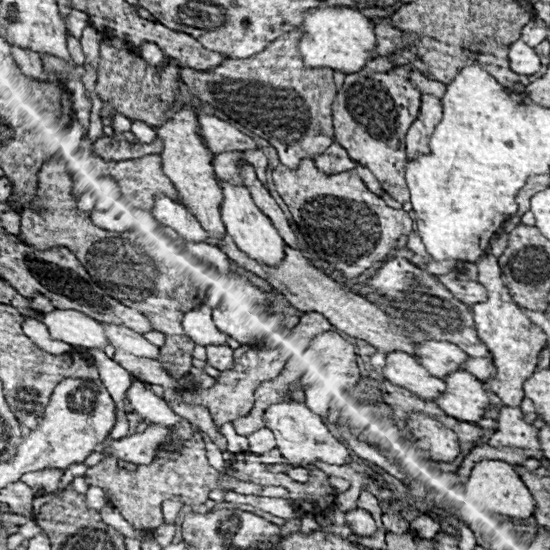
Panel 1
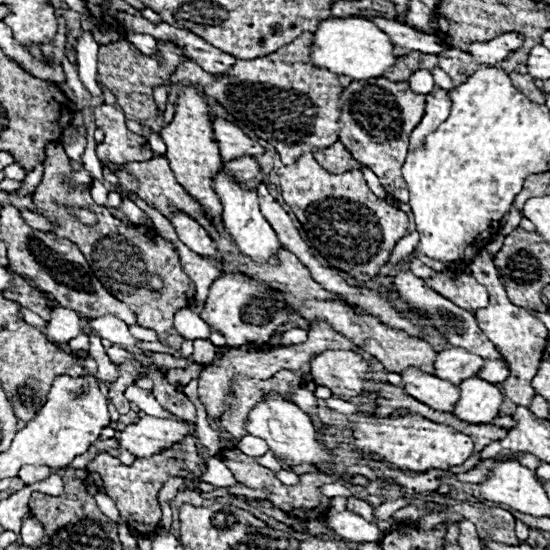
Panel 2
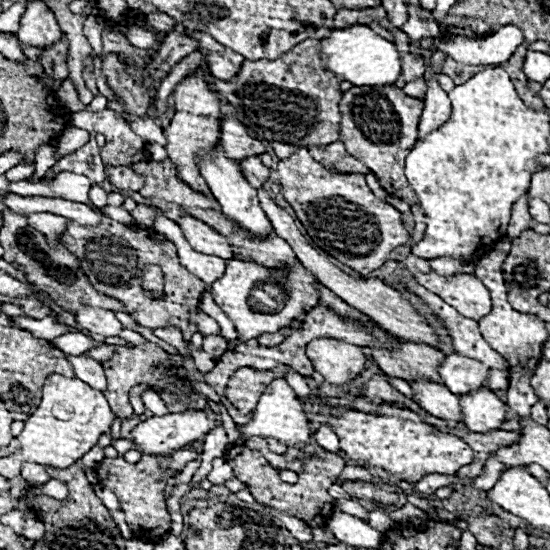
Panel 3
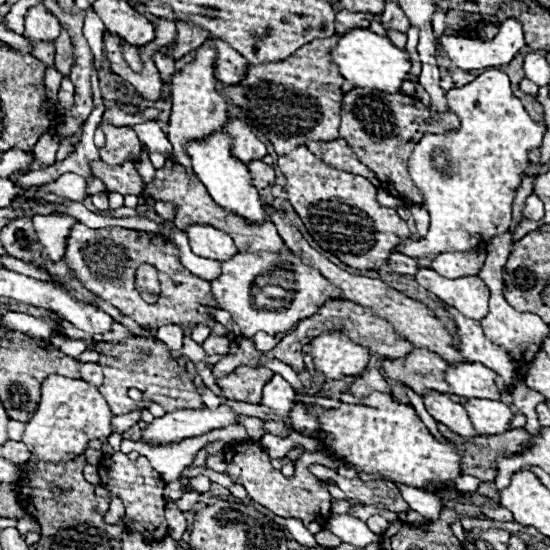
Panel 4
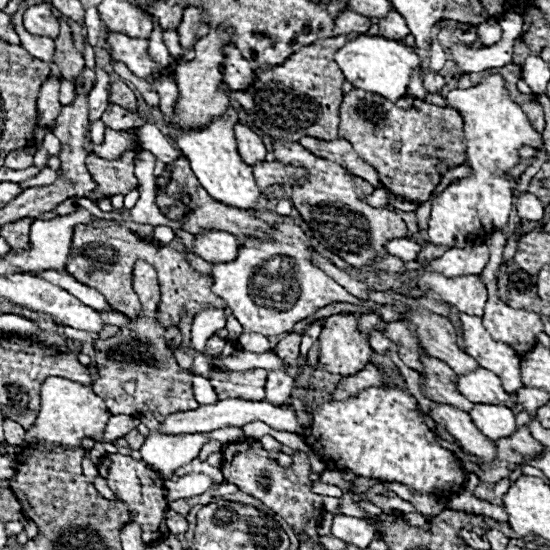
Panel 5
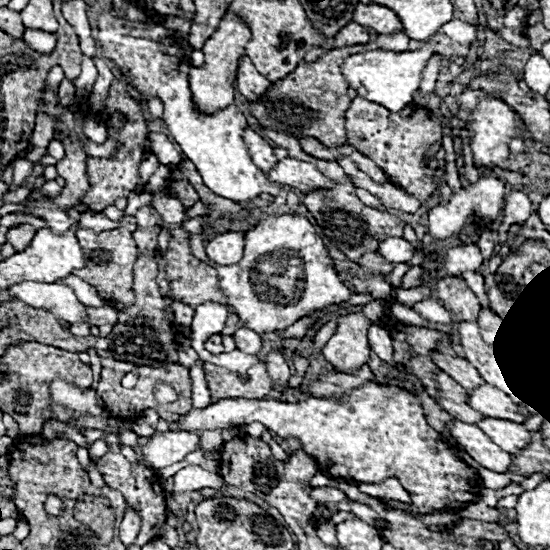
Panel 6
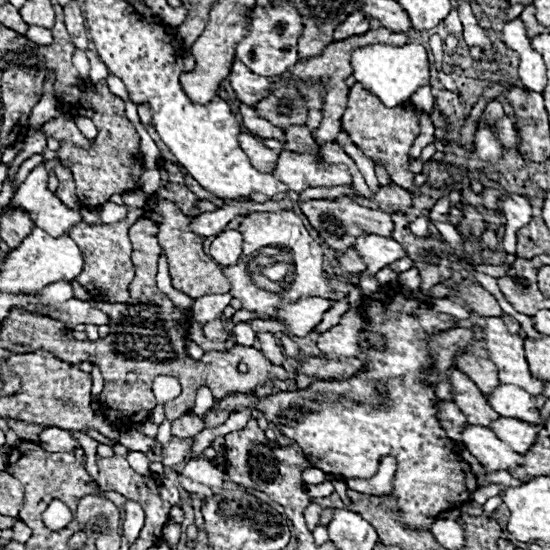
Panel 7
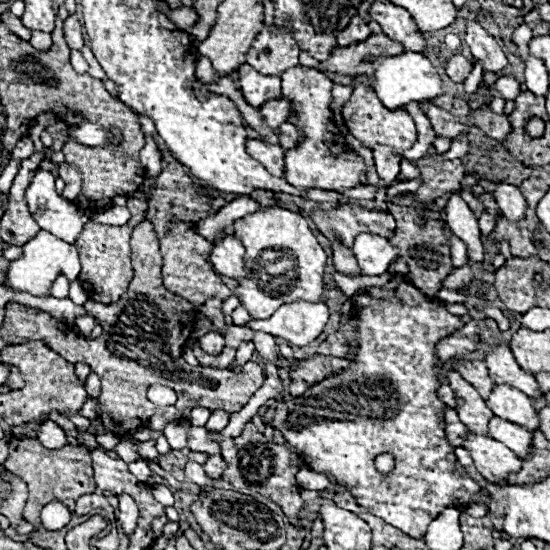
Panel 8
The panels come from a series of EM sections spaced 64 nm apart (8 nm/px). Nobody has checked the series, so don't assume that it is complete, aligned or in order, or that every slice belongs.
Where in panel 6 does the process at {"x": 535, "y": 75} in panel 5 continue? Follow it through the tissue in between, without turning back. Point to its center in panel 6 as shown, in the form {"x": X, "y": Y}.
{"x": 537, "y": 73}

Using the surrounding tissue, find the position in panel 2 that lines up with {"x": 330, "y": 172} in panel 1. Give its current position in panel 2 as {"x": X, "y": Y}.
{"x": 333, "y": 173}

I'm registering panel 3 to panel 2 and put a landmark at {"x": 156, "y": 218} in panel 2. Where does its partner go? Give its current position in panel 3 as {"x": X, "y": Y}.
{"x": 154, "y": 214}

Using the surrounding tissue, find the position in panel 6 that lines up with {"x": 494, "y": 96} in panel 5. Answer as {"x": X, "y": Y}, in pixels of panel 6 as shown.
{"x": 495, "y": 96}

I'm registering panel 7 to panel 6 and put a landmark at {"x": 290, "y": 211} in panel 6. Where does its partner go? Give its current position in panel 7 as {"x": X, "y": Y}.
{"x": 281, "y": 210}

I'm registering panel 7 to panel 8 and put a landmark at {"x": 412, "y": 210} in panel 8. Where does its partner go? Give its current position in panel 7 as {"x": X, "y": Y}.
{"x": 409, "y": 210}

